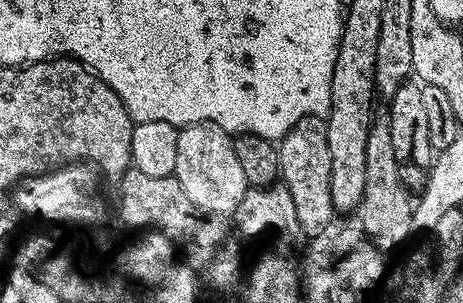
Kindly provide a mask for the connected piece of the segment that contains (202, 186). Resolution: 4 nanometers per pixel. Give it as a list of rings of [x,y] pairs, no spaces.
[[[189,124],[180,131],[177,138],[177,164],[174,177],[181,182],[181,190],[189,194],[189,202],[201,206],[201,210],[224,214],[234,213],[237,202],[241,202],[249,187],[245,173],[237,163],[237,154],[233,154],[232,137],[216,124]]]

